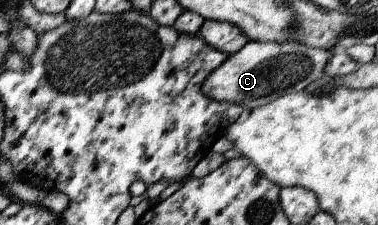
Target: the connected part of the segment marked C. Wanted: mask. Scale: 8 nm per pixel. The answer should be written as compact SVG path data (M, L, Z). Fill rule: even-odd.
M250 40L236 54L216 69L203 84L204 96L215 101L241 104L246 111L271 103L278 95L292 91L303 91L314 81L323 79L334 51L323 48L310 48L297 42L260 42Z

